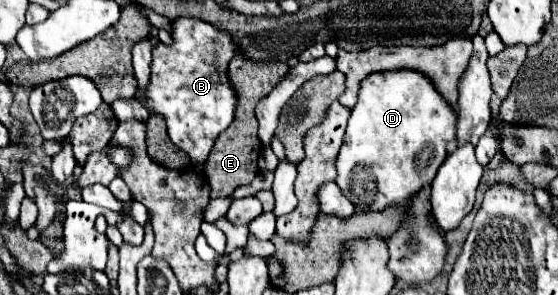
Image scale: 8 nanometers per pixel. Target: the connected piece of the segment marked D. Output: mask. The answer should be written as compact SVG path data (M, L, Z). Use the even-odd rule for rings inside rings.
M417 69L377 71L361 81L357 103L351 109L345 141L337 155L337 185L355 209L385 209L401 205L411 195L431 185L437 169L447 157L447 143L455 139L455 107L443 99L429 77Z

